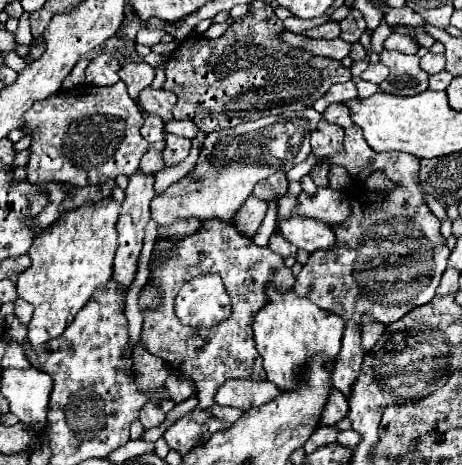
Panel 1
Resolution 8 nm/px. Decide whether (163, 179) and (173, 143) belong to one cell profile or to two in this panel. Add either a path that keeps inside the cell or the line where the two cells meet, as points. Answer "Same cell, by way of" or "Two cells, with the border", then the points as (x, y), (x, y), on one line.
Two cells, with the border (165, 167), (176, 166), (188, 157), (191, 150), (191, 139)

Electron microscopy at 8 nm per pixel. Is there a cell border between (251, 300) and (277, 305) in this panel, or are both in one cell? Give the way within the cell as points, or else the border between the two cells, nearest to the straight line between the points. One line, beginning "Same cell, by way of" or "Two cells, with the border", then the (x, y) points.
Two cells, with the border (262, 358), (254, 342), (253, 323), (261, 307), (266, 305), (267, 287), (274, 285), (280, 292), (288, 292), (289, 289), (293, 289)

